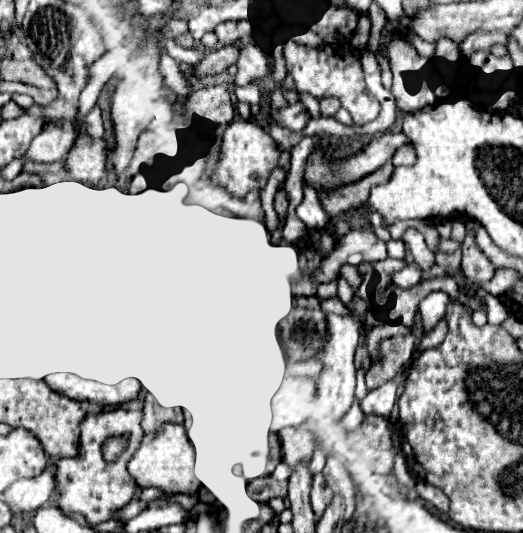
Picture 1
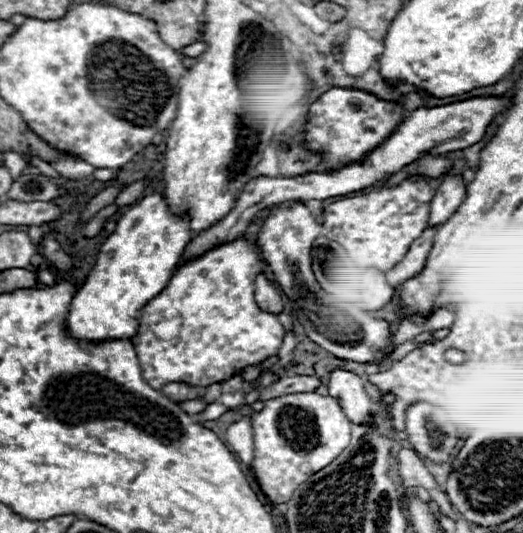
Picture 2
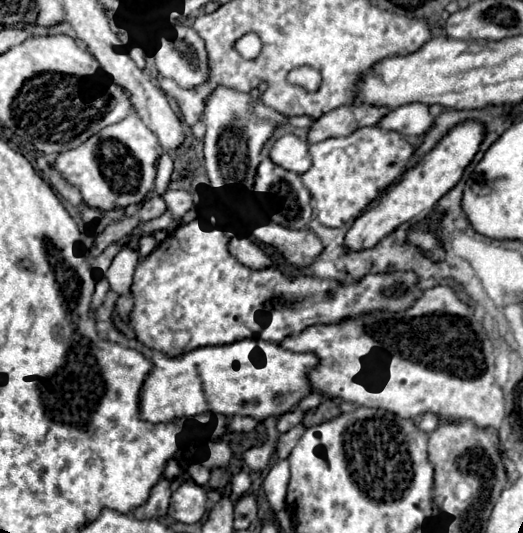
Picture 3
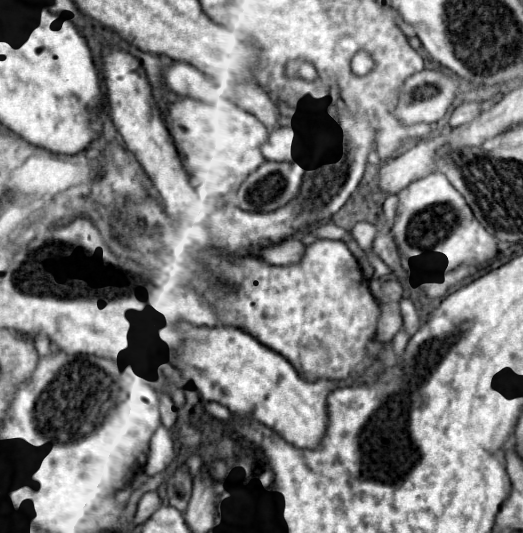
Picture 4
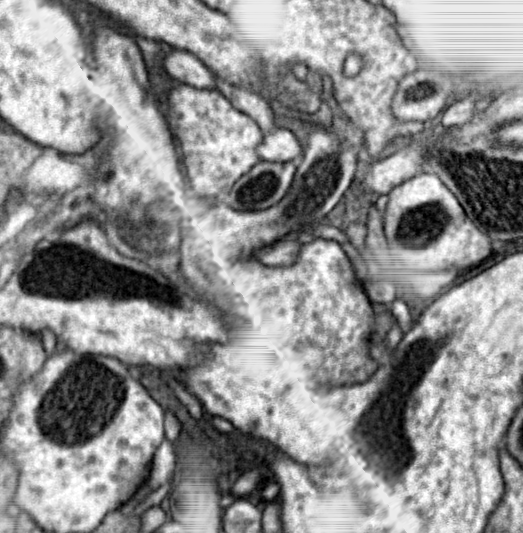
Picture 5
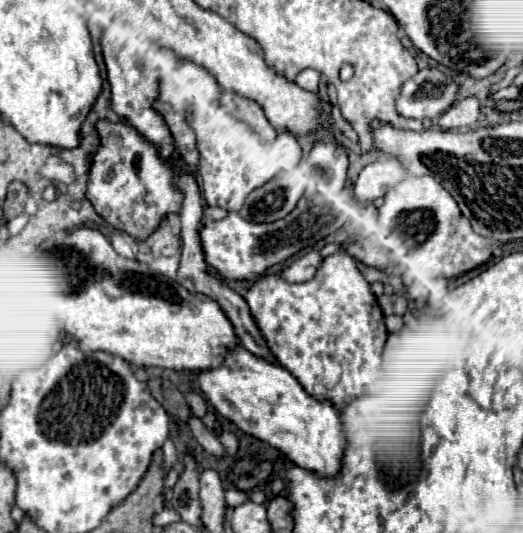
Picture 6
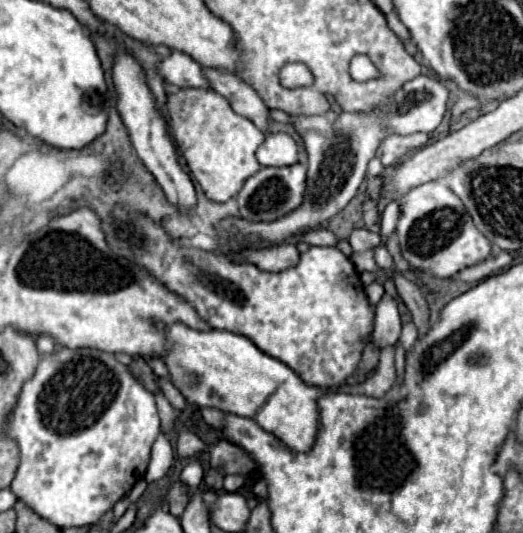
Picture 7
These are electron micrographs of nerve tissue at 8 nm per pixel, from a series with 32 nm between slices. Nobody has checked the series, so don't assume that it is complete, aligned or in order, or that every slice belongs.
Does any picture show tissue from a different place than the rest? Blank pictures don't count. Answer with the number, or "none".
1

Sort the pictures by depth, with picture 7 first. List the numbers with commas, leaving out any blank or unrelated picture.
7, 3, 4, 5, 2, 6

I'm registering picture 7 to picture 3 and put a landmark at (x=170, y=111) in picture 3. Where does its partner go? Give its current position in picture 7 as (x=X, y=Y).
(x=407, y=161)

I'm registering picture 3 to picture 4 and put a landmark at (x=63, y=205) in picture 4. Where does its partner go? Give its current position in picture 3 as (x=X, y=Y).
(x=468, y=283)

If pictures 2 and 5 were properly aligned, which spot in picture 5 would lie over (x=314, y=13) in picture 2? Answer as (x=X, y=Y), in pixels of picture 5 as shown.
(x=14, y=215)

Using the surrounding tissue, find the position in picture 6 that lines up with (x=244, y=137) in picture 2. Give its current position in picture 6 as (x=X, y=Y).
(x=140, y=287)

